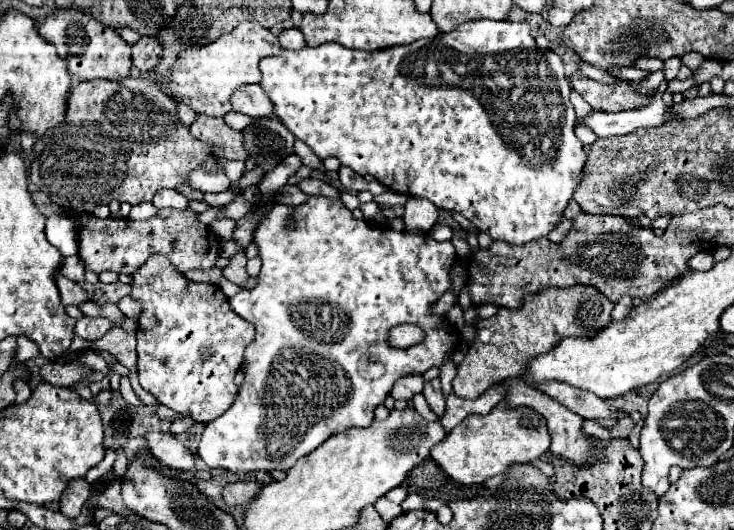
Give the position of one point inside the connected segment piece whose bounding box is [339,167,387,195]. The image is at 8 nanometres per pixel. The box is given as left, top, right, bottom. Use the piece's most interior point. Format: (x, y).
(352, 181)

